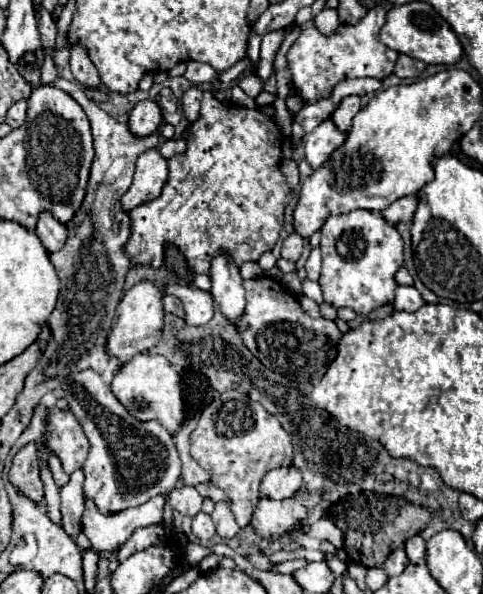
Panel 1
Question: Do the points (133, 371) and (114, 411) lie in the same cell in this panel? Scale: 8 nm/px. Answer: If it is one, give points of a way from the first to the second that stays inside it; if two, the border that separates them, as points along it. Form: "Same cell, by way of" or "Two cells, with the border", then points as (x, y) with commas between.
Two cells, with the border (109, 381), (113, 395), (117, 397), (121, 405), (135, 419), (144, 422), (159, 422), (174, 436)

